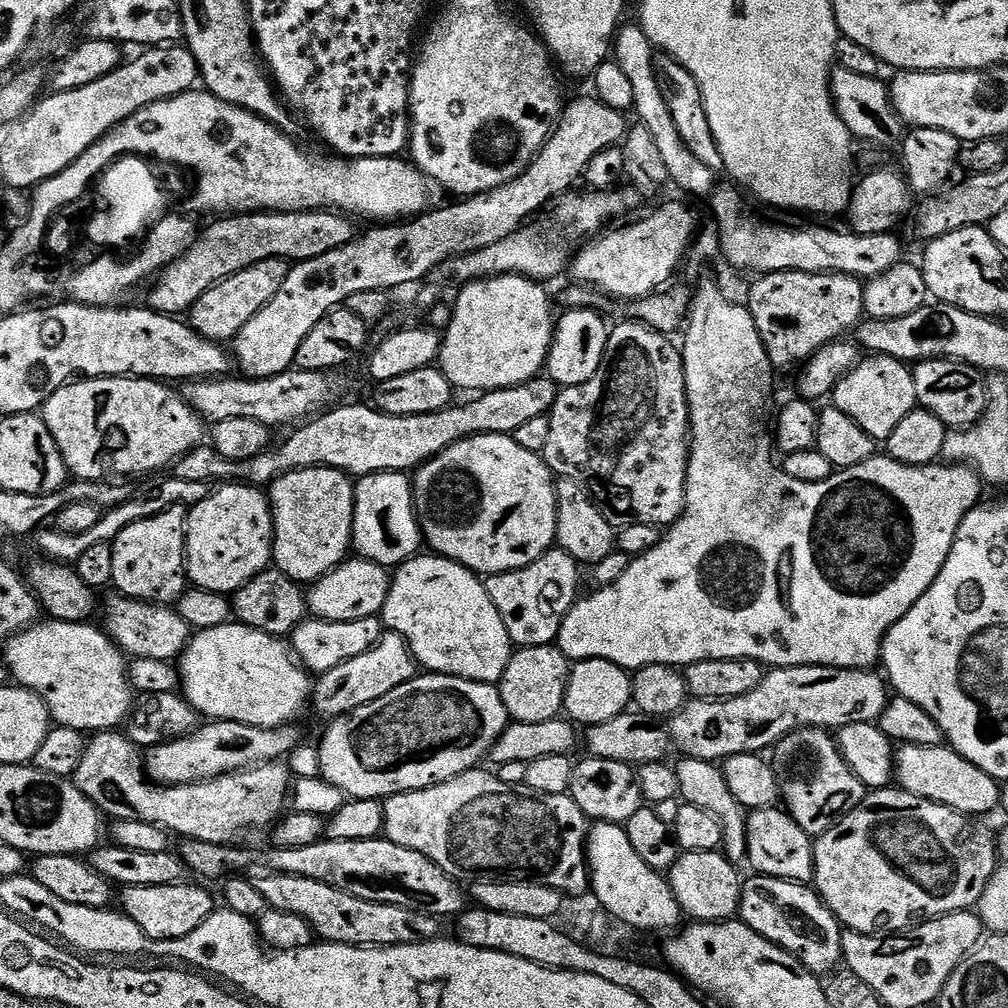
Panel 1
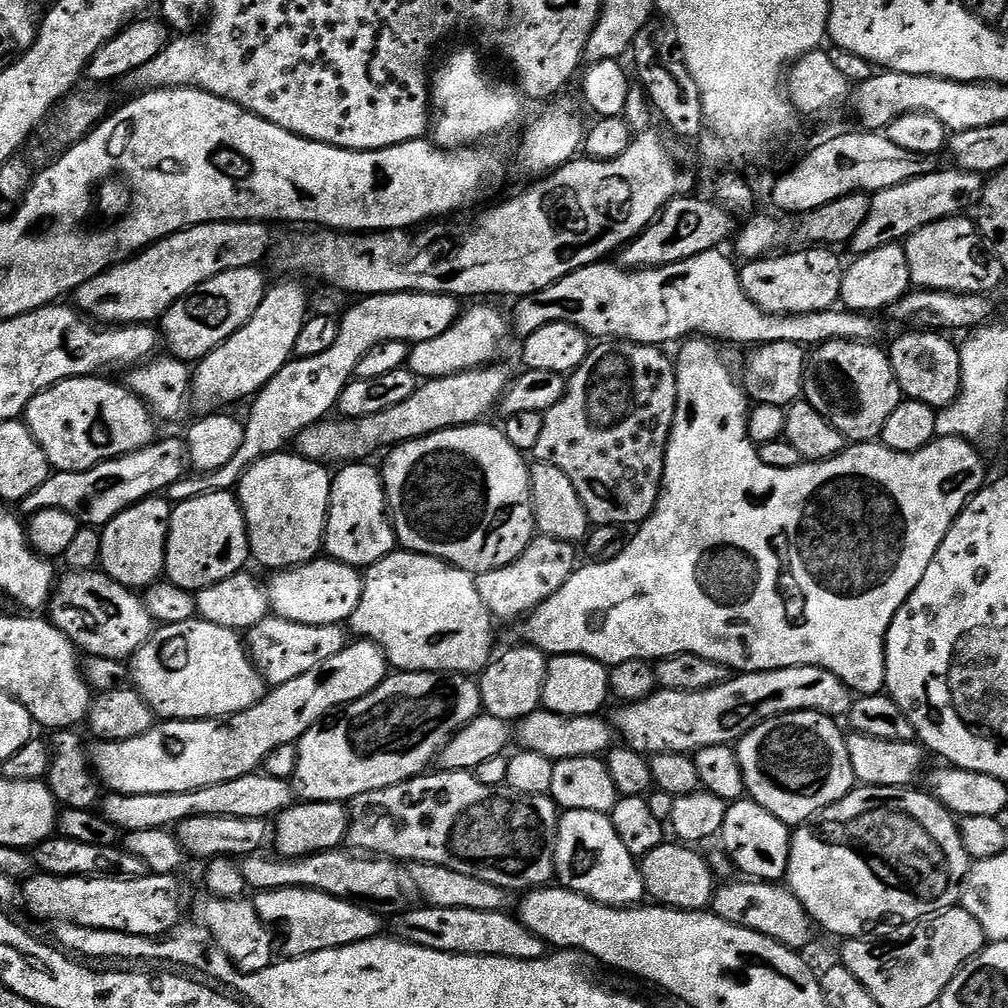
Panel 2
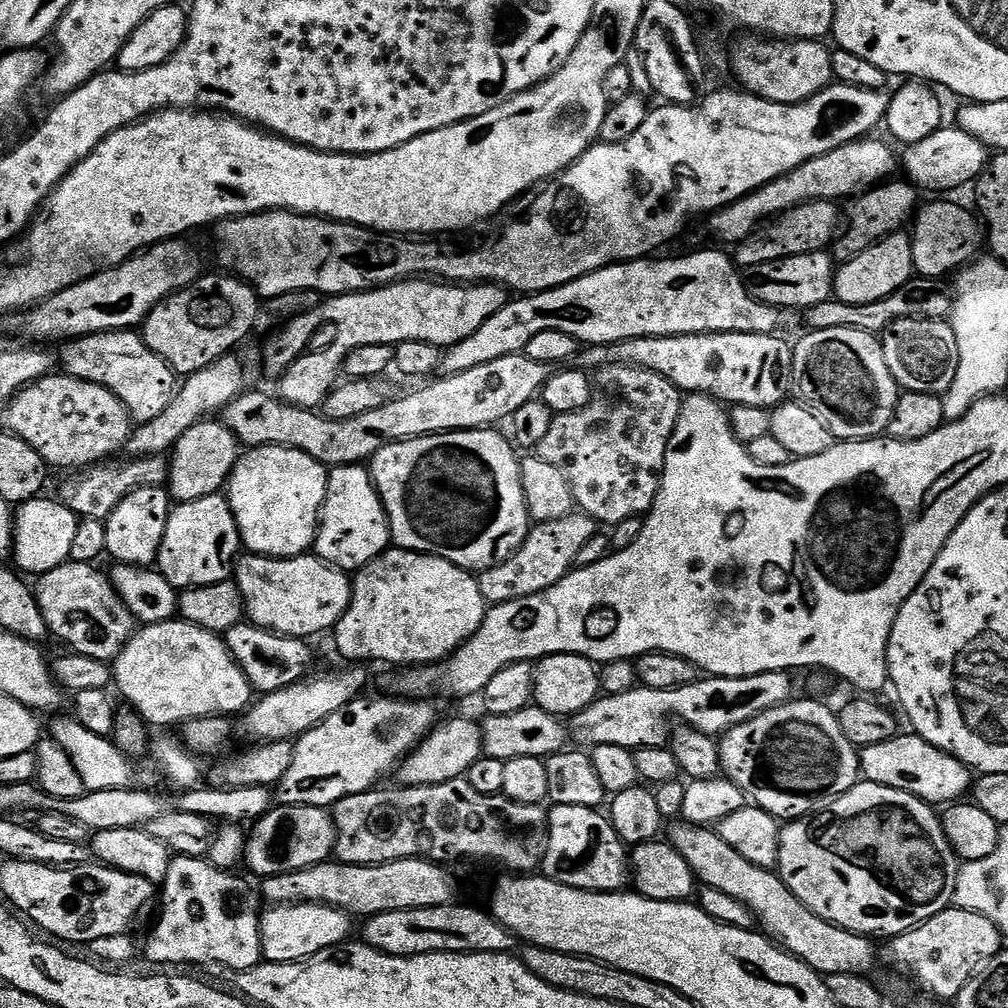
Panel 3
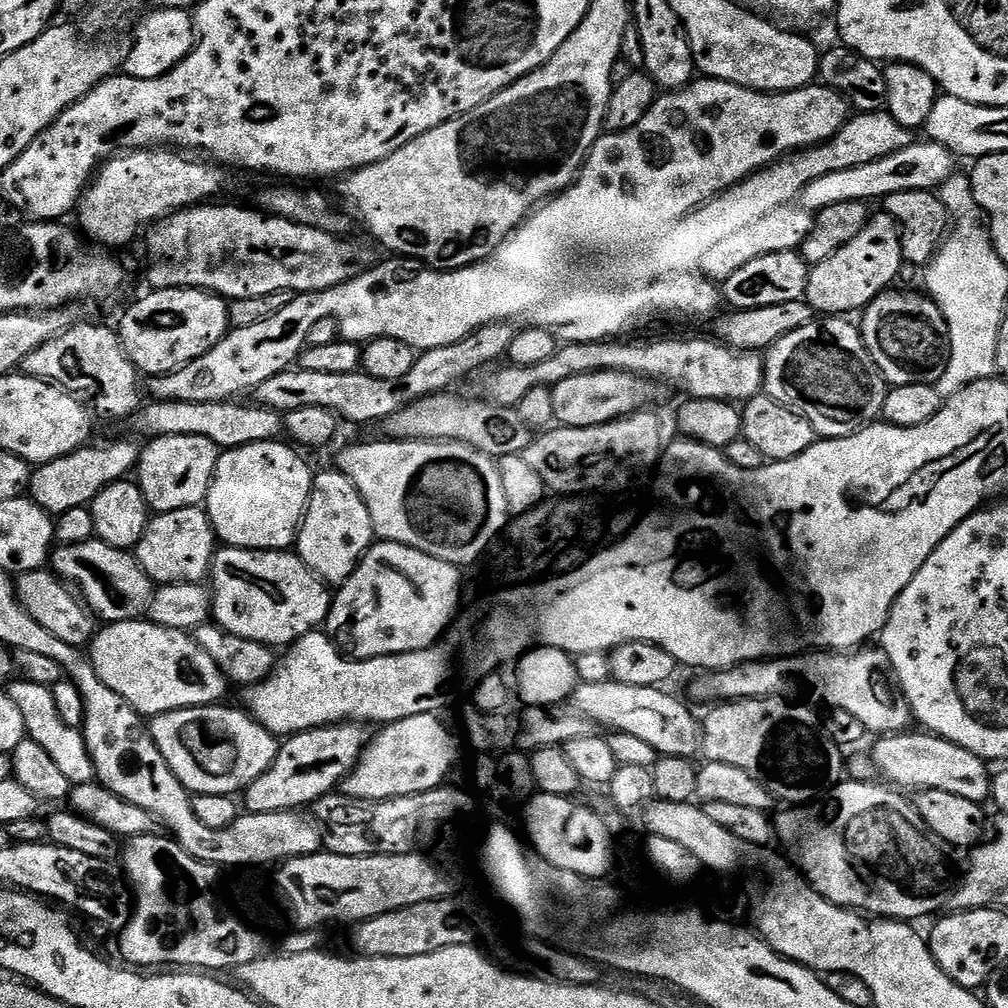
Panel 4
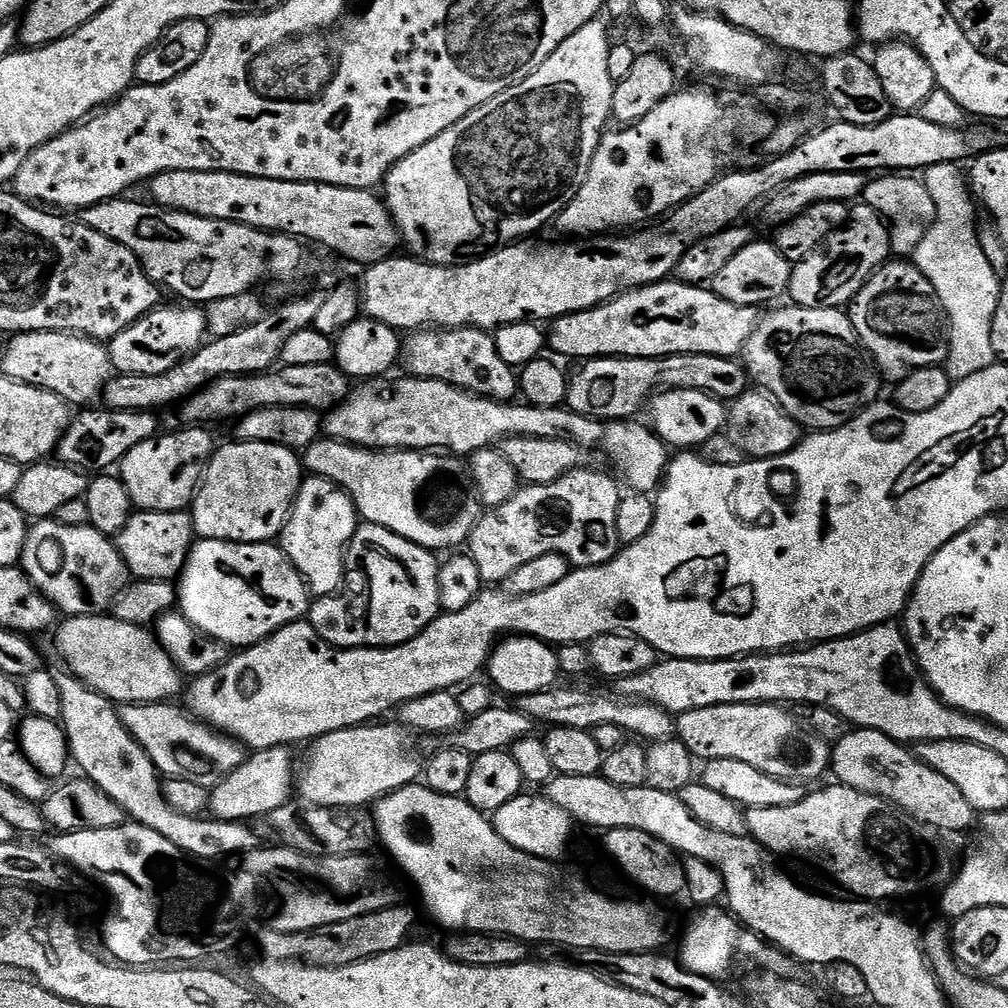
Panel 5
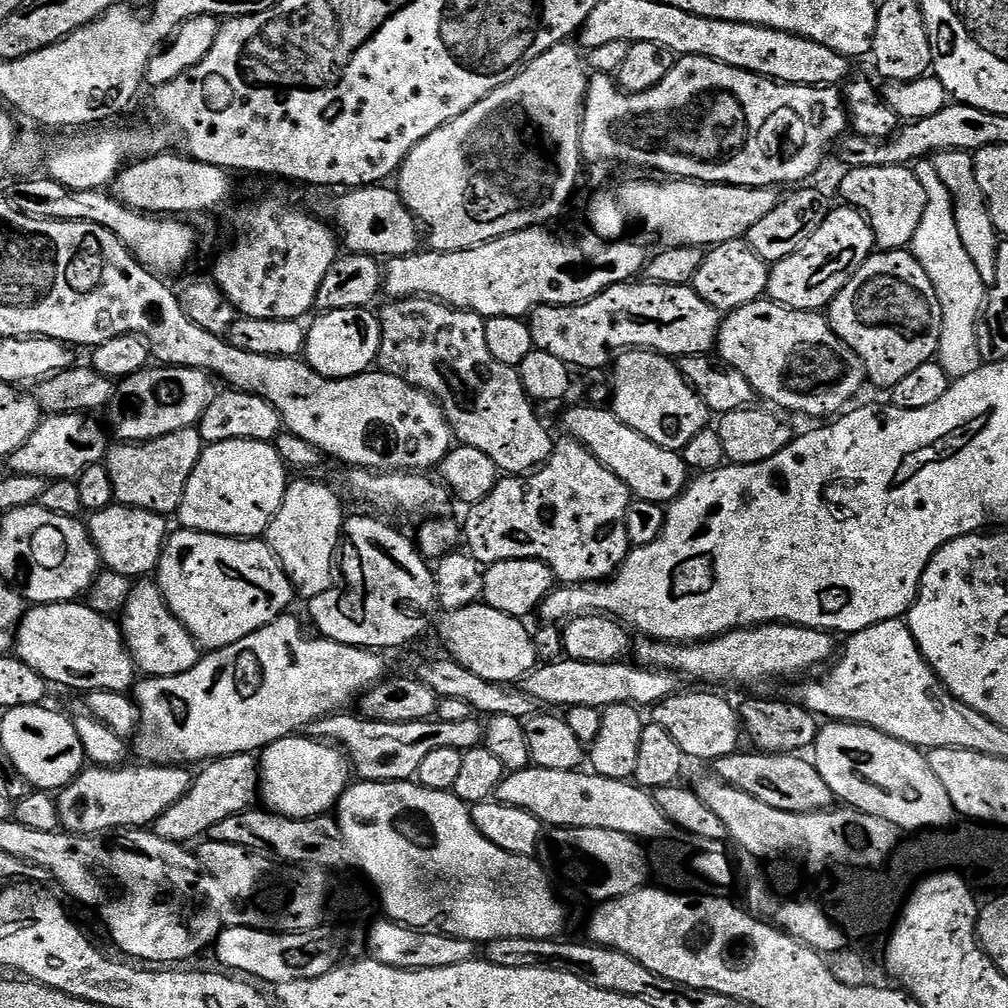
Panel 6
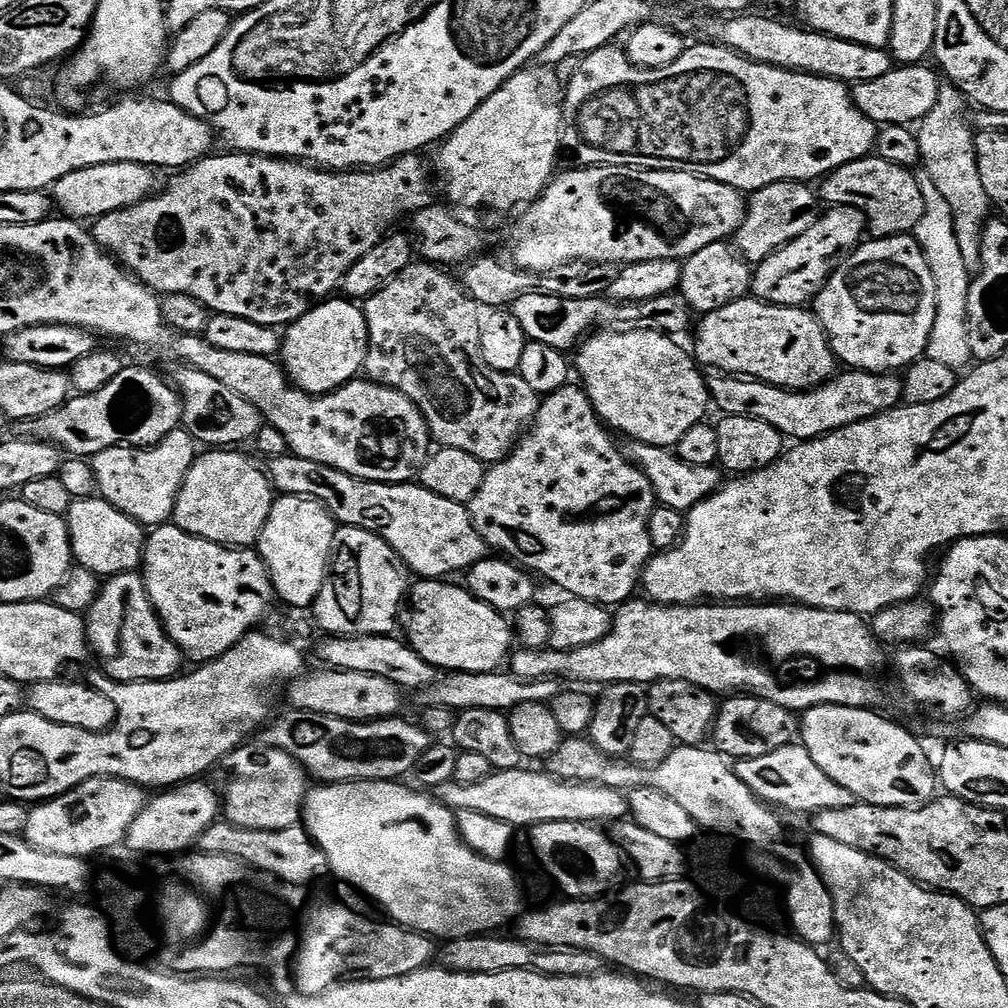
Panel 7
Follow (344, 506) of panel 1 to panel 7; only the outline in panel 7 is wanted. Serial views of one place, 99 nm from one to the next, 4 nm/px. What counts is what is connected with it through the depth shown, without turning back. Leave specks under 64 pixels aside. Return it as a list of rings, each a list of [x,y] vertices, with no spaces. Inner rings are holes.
[[[208,450],[205,452],[208,452],[205,454],[205,456],[204,453],[197,455],[196,461],[193,462],[193,464],[190,466],[190,470],[188,471],[186,478],[182,482],[180,493],[178,494],[178,498],[176,499],[176,509],[172,511],[172,520],[174,521],[177,528],[181,528],[183,532],[190,534],[191,536],[197,536],[198,538],[209,540],[210,542],[214,542],[215,544],[223,544],[225,546],[235,546],[238,548],[247,549],[249,546],[255,545],[257,541],[259,541],[262,530],[266,526],[266,518],[268,517],[270,510],[272,509],[274,489],[269,473],[265,471],[265,469],[263,472],[263,470],[260,469],[259,466],[256,465],[250,457],[243,456],[243,454],[240,453],[243,451],[240,450]]]

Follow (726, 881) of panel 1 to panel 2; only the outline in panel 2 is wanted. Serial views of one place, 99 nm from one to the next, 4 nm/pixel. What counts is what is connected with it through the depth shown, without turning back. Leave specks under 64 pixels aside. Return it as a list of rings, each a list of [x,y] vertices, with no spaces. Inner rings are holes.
[[[665,842],[655,847],[640,862],[645,893],[663,907],[684,911],[701,911],[709,907],[718,887],[718,880],[707,857],[702,857],[697,852],[697,849],[678,842]]]

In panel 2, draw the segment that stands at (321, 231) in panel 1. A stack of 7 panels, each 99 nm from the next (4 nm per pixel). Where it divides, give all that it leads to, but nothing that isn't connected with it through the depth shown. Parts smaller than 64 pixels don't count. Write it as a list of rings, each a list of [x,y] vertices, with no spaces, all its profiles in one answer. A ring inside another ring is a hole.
[[[227,220],[226,222],[210,222],[175,232],[157,244],[151,244],[143,252],[133,255],[131,260],[125,260],[112,268],[107,268],[98,278],[90,278],[74,293],[75,307],[85,316],[104,326],[123,326],[125,324],[152,324],[163,317],[174,302],[183,296],[189,296],[210,278],[235,268],[254,268],[268,256],[272,248],[272,232],[267,223],[255,220]]]

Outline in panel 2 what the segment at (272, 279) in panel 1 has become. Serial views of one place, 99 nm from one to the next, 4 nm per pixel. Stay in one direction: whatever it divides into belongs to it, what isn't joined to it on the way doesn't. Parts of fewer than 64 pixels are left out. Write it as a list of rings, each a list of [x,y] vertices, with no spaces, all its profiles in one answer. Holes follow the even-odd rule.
[[[259,267],[226,270],[210,278],[189,296],[183,296],[162,317],[162,340],[167,351],[177,360],[198,362],[210,354],[226,338],[230,338],[258,310],[266,291],[264,276]]]

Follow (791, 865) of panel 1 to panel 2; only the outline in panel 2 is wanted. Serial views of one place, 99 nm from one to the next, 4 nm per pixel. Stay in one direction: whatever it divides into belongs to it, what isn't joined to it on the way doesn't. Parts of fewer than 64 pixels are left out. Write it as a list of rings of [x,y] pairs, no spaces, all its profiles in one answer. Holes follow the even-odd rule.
[[[741,798],[739,800],[733,800],[728,804],[726,810],[726,818],[724,819],[724,825],[720,831],[718,840],[722,842],[723,851],[726,853],[729,860],[737,869],[740,868],[745,877],[754,880],[763,880],[765,882],[780,882],[787,877],[788,863],[791,856],[791,844],[792,835],[789,825],[783,824],[778,818],[774,816],[770,811],[763,809],[762,806],[755,803],[755,801],[749,798]]]

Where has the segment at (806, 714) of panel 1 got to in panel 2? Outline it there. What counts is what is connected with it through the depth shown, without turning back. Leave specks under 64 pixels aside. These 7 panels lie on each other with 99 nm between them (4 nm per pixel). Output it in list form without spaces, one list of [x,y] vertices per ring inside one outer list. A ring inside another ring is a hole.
[[[802,666],[801,668],[779,668],[778,670],[770,670],[769,672],[745,672],[743,674],[733,675],[725,684],[719,684],[714,686],[710,690],[702,690],[701,692],[665,692],[663,690],[657,690],[653,692],[650,698],[646,698],[642,702],[637,704],[625,704],[617,707],[617,712],[610,716],[610,723],[617,733],[620,732],[624,735],[623,743],[629,748],[633,748],[636,752],[642,752],[645,754],[655,754],[658,752],[683,752],[685,754],[695,754],[702,748],[709,748],[710,746],[722,746],[727,744],[729,746],[735,745],[737,741],[740,741],[744,735],[754,730],[762,723],[766,723],[767,720],[772,720],[777,716],[786,714],[787,712],[821,712],[827,716],[833,718],[847,717],[849,710],[852,708],[854,701],[854,693],[852,689],[843,684],[836,675],[830,670],[825,668],[815,668],[814,666]]]

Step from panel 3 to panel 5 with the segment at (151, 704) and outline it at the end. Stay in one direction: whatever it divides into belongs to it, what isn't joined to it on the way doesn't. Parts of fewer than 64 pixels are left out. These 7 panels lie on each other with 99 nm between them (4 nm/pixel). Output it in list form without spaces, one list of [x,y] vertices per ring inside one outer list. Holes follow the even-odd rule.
[[[111,614],[70,616],[59,621],[54,635],[68,671],[117,705],[159,704],[185,691],[184,673],[148,628],[122,622]]]

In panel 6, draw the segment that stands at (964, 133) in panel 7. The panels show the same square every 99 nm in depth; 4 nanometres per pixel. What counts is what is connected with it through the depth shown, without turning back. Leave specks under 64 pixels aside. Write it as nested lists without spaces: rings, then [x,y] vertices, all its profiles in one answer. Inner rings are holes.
[[[937,152],[934,163],[939,177],[947,184],[956,203],[956,216],[959,222],[959,233],[962,234],[966,252],[974,261],[978,274],[986,278],[995,277],[998,270],[998,250],[1002,237],[994,226],[994,218],[990,214],[990,206],[986,194],[982,194],[982,186],[978,186],[978,174],[973,153],[970,152]]]

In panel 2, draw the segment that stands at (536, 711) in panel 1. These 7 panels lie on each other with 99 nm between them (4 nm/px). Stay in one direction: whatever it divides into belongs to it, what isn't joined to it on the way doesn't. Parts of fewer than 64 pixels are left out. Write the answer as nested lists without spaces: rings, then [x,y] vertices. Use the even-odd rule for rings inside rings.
[[[532,645],[518,646],[506,651],[502,656],[497,655],[484,669],[478,680],[481,709],[487,715],[509,724],[523,720],[541,707],[548,674],[547,653]]]

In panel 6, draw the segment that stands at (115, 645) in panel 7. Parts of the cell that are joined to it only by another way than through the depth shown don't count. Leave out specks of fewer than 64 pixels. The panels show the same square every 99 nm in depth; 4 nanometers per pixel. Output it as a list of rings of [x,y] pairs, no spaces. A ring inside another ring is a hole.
[[[144,578],[133,587],[127,606],[122,613],[122,631],[128,653],[137,669],[145,677],[177,676],[186,674],[202,655],[202,649],[186,626],[170,610],[166,598],[160,593],[159,583]]]

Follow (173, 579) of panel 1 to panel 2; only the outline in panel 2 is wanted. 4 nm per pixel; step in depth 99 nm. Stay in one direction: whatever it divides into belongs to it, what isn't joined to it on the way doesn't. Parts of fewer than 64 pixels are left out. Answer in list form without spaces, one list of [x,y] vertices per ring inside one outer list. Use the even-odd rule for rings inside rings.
[[[164,498],[143,500],[104,525],[99,567],[111,580],[133,590],[147,590],[164,576],[172,509],[173,505]]]

